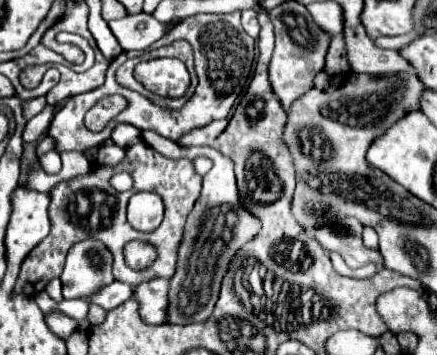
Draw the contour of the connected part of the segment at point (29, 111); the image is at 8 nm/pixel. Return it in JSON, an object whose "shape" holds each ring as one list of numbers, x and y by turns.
{"shape":[[36,97,36,99,28,99,28,101,24,101,24,103,22,103,24,119,32,119,32,117,38,115,44,107,46,107,46,99,44,99,44,97]]}

